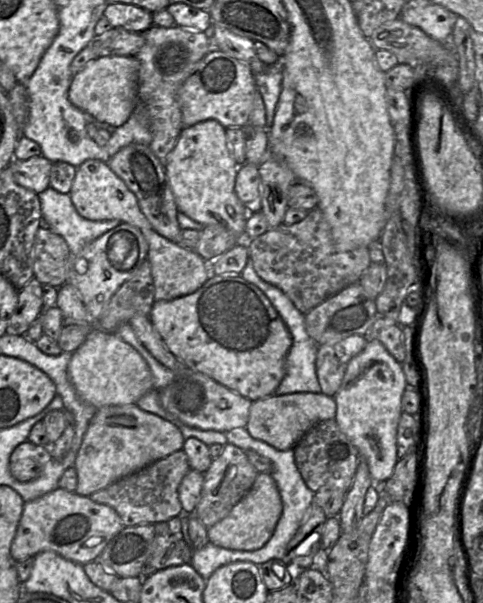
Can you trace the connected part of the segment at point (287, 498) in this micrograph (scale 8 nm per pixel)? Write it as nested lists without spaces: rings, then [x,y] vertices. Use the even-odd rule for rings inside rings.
[[[235,428],[225,433],[227,438],[227,443],[232,444],[241,450],[253,450],[258,455],[268,458],[273,465],[273,469],[270,473],[271,477],[274,479],[280,497],[282,501],[282,513],[277,522],[276,529],[281,529],[282,523],[285,518],[285,524],[283,529],[286,531],[292,531],[294,534],[296,533],[301,520],[303,519],[303,515],[306,509],[310,506],[313,501],[314,493],[311,491],[303,481],[294,461],[294,453],[293,449],[288,449],[285,451],[279,451],[269,444],[260,441],[258,439],[253,438],[246,428]]]

